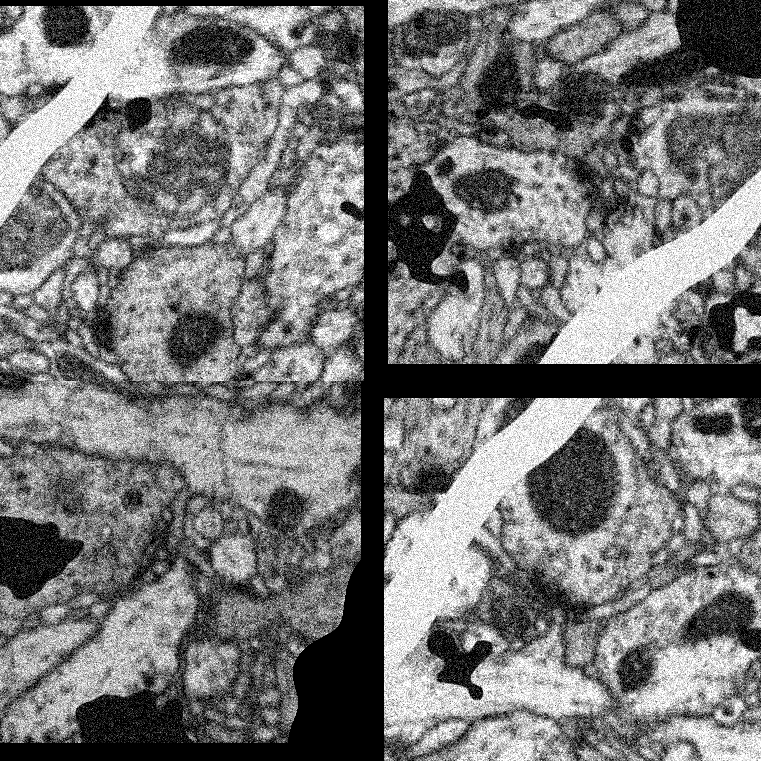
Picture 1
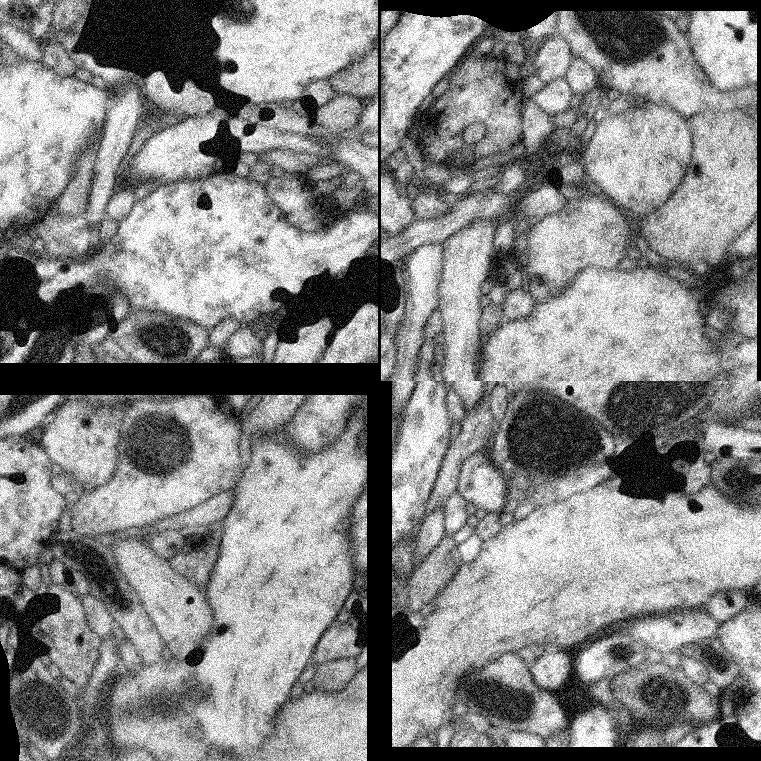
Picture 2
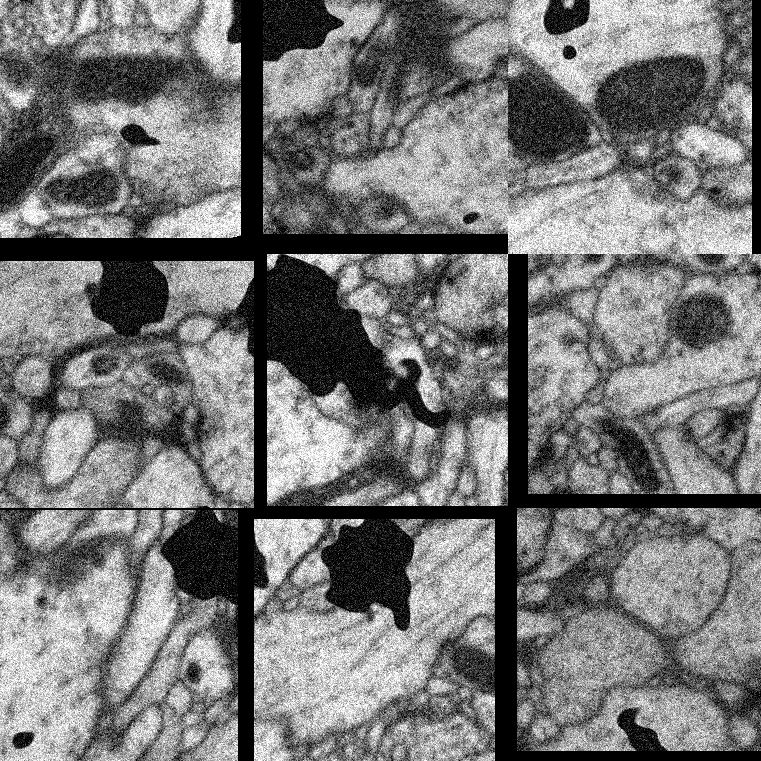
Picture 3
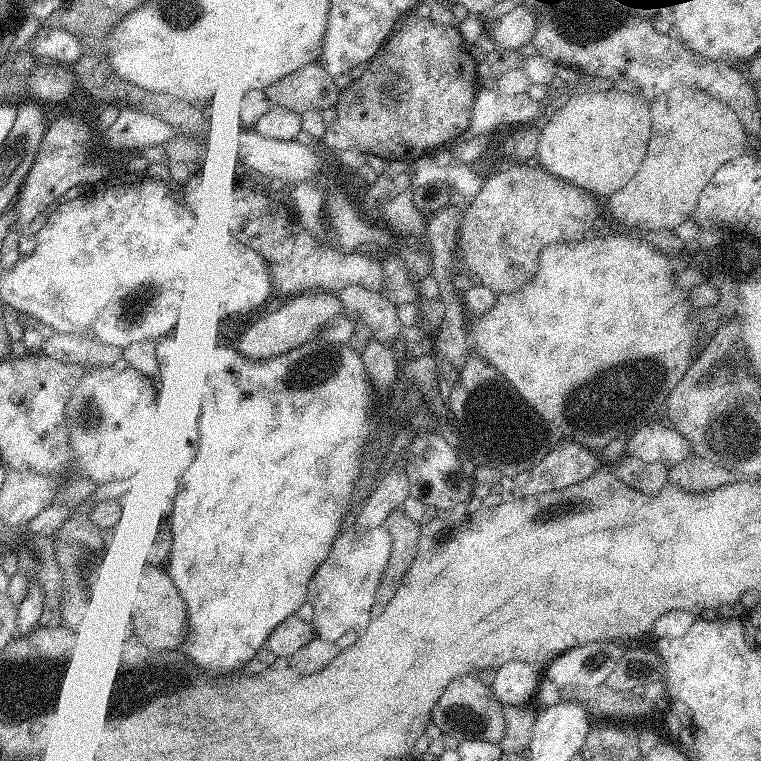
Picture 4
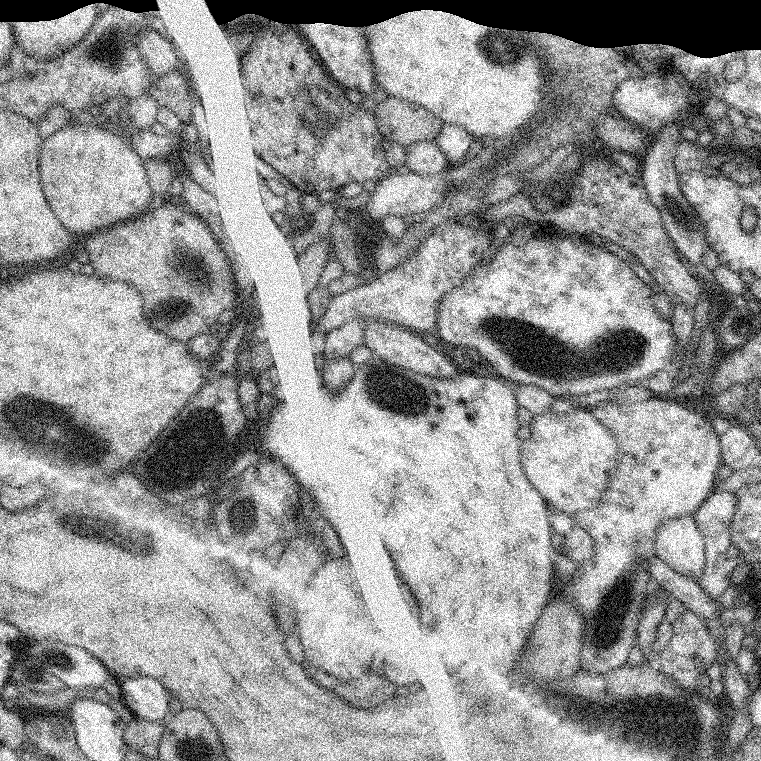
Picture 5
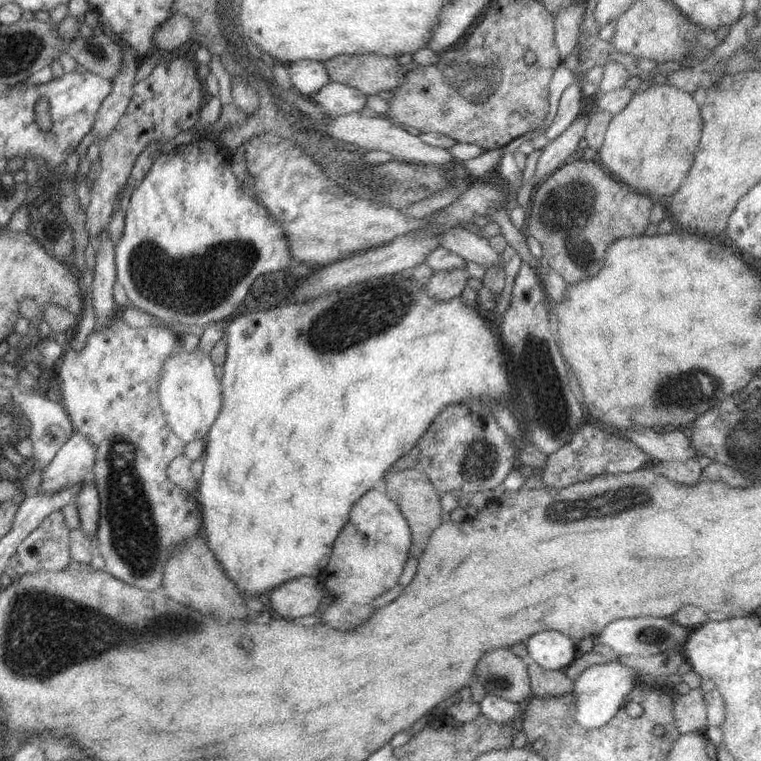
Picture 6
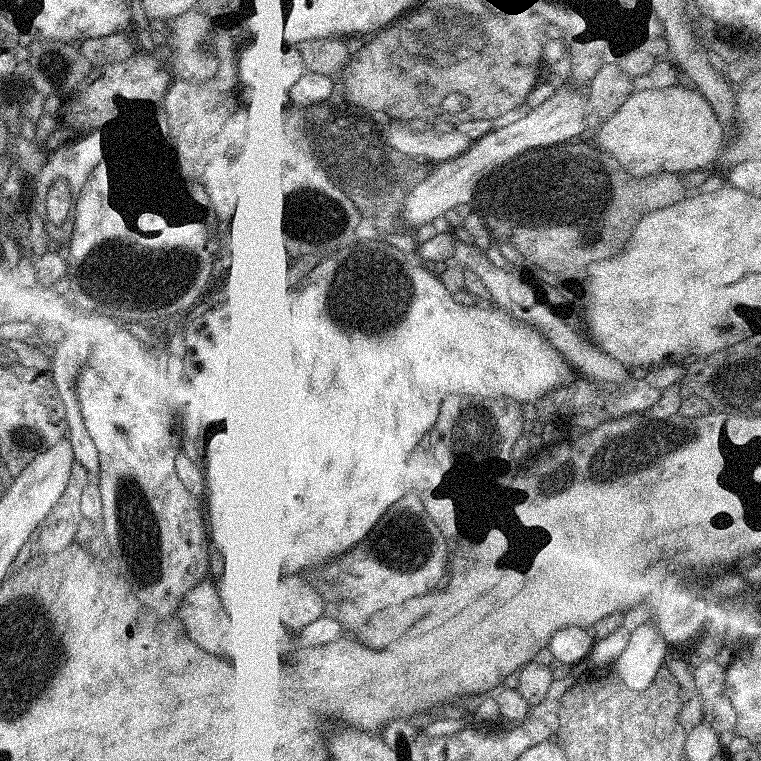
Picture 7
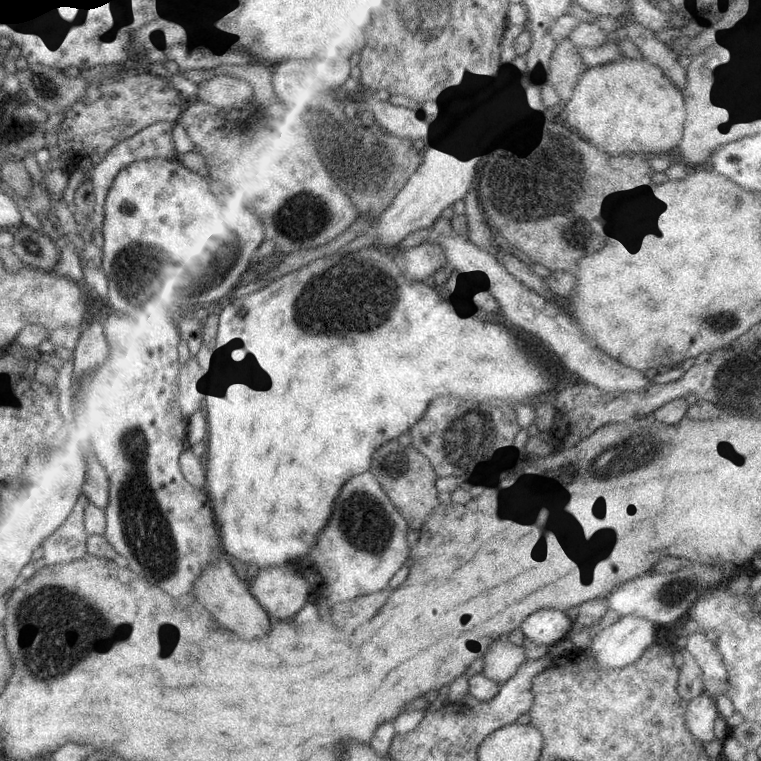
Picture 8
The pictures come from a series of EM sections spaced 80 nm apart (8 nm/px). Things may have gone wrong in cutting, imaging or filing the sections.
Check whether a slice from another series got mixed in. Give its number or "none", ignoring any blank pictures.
1

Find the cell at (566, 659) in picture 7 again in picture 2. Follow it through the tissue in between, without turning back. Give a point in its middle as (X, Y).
(552, 672)

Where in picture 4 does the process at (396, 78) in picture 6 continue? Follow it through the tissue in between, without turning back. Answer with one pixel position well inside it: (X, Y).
(311, 88)

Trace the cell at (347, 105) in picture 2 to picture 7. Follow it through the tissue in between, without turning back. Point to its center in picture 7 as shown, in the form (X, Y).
(313, 88)

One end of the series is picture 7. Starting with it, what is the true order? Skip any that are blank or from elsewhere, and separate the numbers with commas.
7, 8, 6, 5, 4, 3, 2

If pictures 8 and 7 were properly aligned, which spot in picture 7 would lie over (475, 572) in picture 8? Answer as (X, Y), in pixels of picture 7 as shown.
(503, 587)

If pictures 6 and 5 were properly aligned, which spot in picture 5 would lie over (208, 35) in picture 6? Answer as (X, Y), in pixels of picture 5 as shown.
(564, 124)

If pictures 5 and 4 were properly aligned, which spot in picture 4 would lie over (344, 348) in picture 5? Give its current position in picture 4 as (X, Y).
(378, 320)

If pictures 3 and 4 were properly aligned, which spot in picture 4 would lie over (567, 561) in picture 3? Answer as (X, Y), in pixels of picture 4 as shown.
(487, 124)

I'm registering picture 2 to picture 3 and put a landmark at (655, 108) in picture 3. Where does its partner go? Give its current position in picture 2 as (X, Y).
(669, 408)

